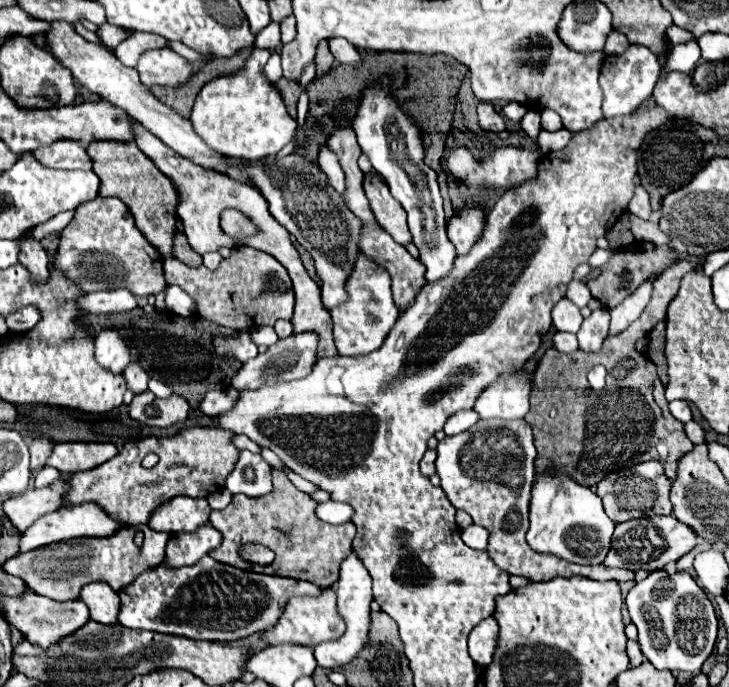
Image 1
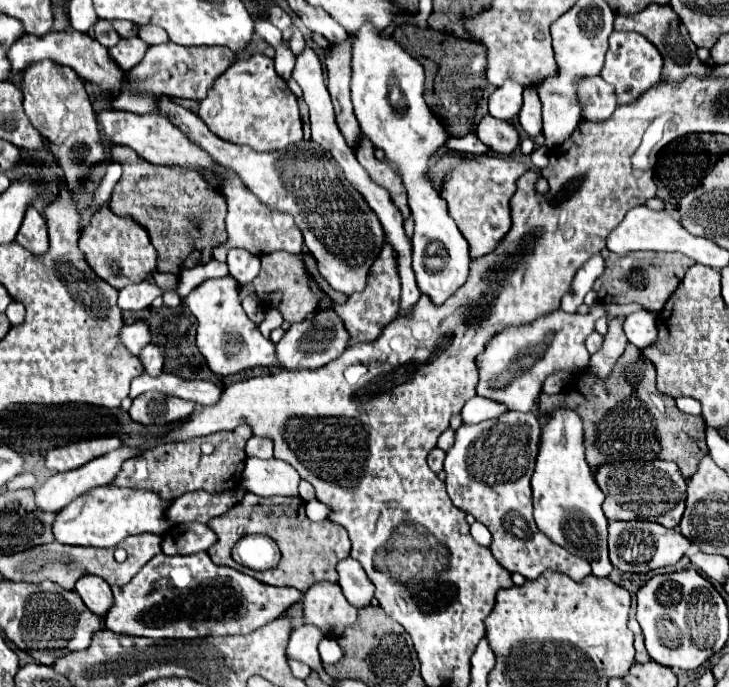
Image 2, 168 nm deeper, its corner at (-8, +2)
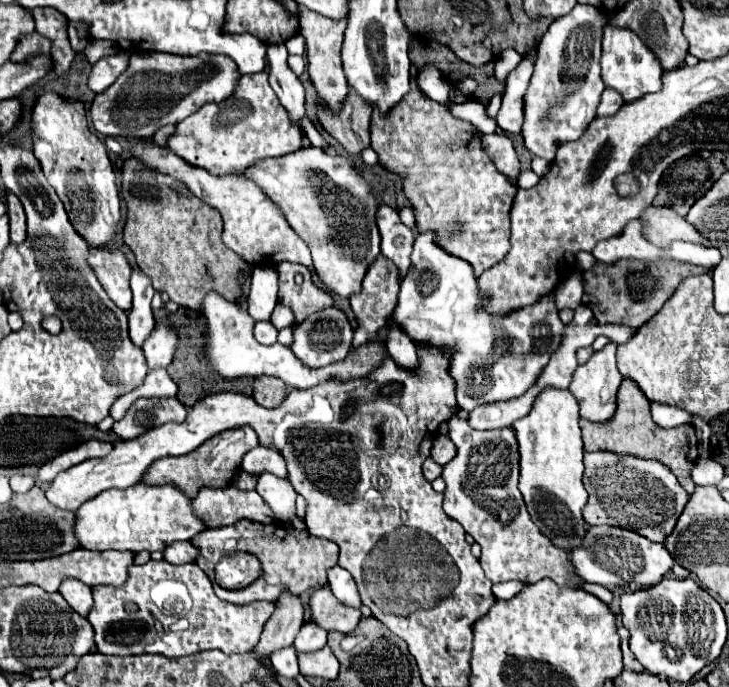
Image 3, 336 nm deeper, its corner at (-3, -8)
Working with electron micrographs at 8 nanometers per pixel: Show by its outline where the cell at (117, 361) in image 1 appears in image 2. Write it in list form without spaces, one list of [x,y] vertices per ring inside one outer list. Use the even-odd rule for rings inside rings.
[[[136,321],[134,325],[126,325],[120,333],[122,343],[130,353],[140,353],[144,345],[150,343],[150,327],[146,321]]]

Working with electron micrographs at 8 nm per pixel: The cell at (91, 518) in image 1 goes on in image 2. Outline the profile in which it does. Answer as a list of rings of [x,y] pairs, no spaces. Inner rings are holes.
[[[104,485],[90,489],[64,507],[54,521],[54,537],[68,545],[92,545],[92,547],[116,547],[122,539],[140,533],[158,533],[160,537],[172,527],[166,519],[166,511],[172,501],[160,499],[158,493]]]

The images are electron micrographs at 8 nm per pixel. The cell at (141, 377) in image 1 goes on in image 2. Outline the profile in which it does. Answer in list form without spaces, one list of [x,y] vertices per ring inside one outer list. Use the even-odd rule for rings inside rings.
[[[148,343],[142,353],[140,353],[140,359],[144,363],[144,371],[150,373],[152,377],[160,375],[162,373],[162,367],[164,367],[164,349],[160,345],[154,345],[154,343]]]

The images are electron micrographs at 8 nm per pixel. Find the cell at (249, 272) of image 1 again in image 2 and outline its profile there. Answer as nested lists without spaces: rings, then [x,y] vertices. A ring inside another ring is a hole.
[[[276,251],[276,253],[268,253],[262,259],[262,269],[260,275],[246,287],[240,287],[240,297],[246,297],[248,293],[254,293],[258,299],[264,297],[264,293],[270,293],[270,307],[276,307],[286,321],[290,323],[298,323],[304,321],[310,313],[314,313],[318,309],[318,301],[320,295],[316,295],[310,289],[310,281],[308,281],[308,271],[306,265],[302,261],[300,255],[294,253],[284,253],[284,251]]]

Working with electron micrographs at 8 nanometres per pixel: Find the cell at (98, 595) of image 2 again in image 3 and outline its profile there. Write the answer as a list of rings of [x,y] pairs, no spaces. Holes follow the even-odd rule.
[[[65,579],[59,587],[59,593],[65,597],[65,601],[81,615],[81,617],[87,617],[93,609],[93,593],[91,589],[77,581],[77,579]]]

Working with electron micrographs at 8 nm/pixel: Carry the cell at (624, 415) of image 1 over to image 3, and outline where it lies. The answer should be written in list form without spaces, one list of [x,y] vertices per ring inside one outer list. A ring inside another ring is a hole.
[[[623,379],[619,391],[617,391],[617,411],[611,419],[601,423],[591,423],[587,419],[581,419],[581,431],[583,431],[583,443],[585,451],[611,451],[619,455],[633,455],[639,459],[655,459],[667,465],[683,485],[687,493],[693,493],[695,483],[691,479],[691,471],[697,463],[697,435],[693,425],[683,425],[675,429],[663,429],[651,419],[649,411],[649,399],[643,395],[637,383],[631,379]]]

